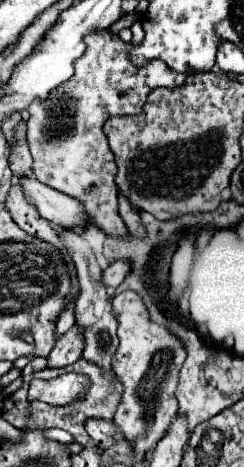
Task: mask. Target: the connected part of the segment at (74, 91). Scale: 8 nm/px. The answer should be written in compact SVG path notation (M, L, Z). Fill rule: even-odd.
M137 21L131 26L132 40L131 44L125 44L119 40L119 36L113 36L109 30L101 30L97 34L89 34L85 36L85 44L87 50L85 54L75 62L75 74L63 84L59 86L49 100L45 102L35 102L29 108L29 122L27 122L27 142L29 142L29 152L35 160L33 172L35 178L39 182L43 182L45 186L57 188L59 192L77 198L79 202L83 202L87 214L91 216L91 220L95 222L95 226L99 226L105 234L119 238L119 240L127 240L129 232L117 212L117 186L115 186L115 156L109 148L107 136L103 134L103 124L111 118L111 116L129 116L135 114L133 108L137 108L137 114L143 110L143 104L147 100L147 94L159 86L163 88L177 88L185 84L185 74L177 74L173 70L169 70L165 66L165 62L161 60L153 60L149 62L145 68L137 68L135 64L131 64L131 60L127 58L129 50L141 42L143 38L143 28L141 22Z

